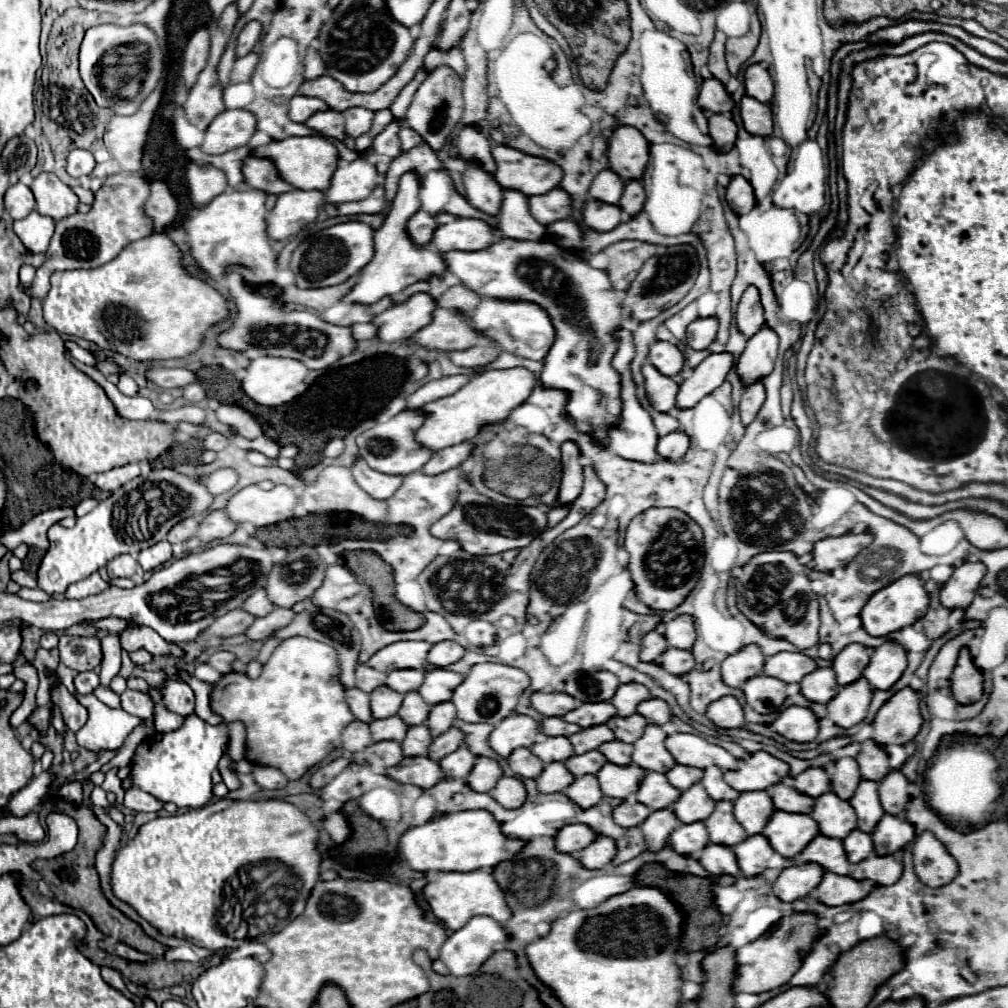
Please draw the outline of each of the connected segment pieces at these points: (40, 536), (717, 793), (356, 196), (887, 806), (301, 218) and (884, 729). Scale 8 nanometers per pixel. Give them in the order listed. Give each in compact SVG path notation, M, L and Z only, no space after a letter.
M55 508L55 510L47 510L37 514L35 518L31 518L29 522L25 522L19 530L7 530L1 536L1 544L9 550L17 548L19 544L27 544L27 546L39 546L41 550L49 548L49 538L47 538L47 530L61 518L65 516L75 516L73 508Z
M709 766L705 770L705 776L701 780L701 784L705 786L707 794L715 800L715 802L721 802L721 800L737 800L739 794L735 790L729 790L727 782L723 782L723 772L721 770L715 770L715 766Z
M357 158L349 164L339 162L329 188L325 190L325 204L363 200L379 184L379 174L371 162Z
M897 770L887 774L887 778L883 778L883 782L879 782L879 798L881 798L881 806L887 814L891 814L891 816L905 814L905 808L909 802L907 786L909 786L909 780Z
M291 190L277 196L273 210L267 214L267 234L273 240L287 240L311 224L323 206L321 190Z
M911 688L899 690L877 712L873 722L873 742L881 748L889 744L907 744L921 730L919 694Z

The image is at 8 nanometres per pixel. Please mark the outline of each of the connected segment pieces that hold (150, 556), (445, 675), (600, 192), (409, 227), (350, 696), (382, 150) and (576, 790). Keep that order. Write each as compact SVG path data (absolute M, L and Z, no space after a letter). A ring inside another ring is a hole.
M161 540L155 546L151 546L139 554L139 564L147 572L147 570L155 570L155 568L163 566L165 562L171 560L171 556L173 556L171 544L167 540Z
M435 668L435 670L429 670L427 676L425 676L425 682L423 686L417 690L423 700L427 704L439 704L439 702L447 702L451 700L451 694L453 690L463 682L463 676L457 674L457 672L451 672L447 668Z
M603 170L595 176L591 184L591 198L605 202L605 204L617 204L623 194L623 180L617 174L611 174L611 170Z
M417 212L409 218L409 222L405 224L405 230L407 230L407 236L411 238L411 242L415 246L425 246L429 240L431 240L431 234L433 230L437 228L437 222L431 214L427 212Z
M351 688L347 690L347 704L353 712L355 718L363 720L363 722L371 722L371 708L369 708L369 694L359 690L359 688Z
M391 122L391 124L373 140L373 150L375 150L375 154L383 154L383 156L387 156L387 158L391 158L391 160L401 154L401 150L399 150L399 136L397 136L399 128L401 128L401 122L399 122L399 126L395 126L395 122Z
M589 774L587 778L575 778L575 782L571 786L567 786L567 790L563 790L563 794L573 800L579 808L593 808L601 798L601 790L599 790L599 782L597 776Z

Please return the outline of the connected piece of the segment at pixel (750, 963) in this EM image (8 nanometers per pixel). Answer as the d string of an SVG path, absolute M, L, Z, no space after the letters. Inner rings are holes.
M791 914L785 916L769 934L741 946L735 952L737 968L735 968L735 980L733 980L733 992L747 992L747 994L761 994L767 990L781 988L789 982L789 978L799 970L801 958L799 950L811 950L815 936L819 934L817 916L813 914Z

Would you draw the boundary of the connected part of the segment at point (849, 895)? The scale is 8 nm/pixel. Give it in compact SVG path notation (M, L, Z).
M823 874L823 880L811 892L811 898L825 906L843 906L863 900L871 890L871 882L855 882L851 876L839 878L839 874Z

